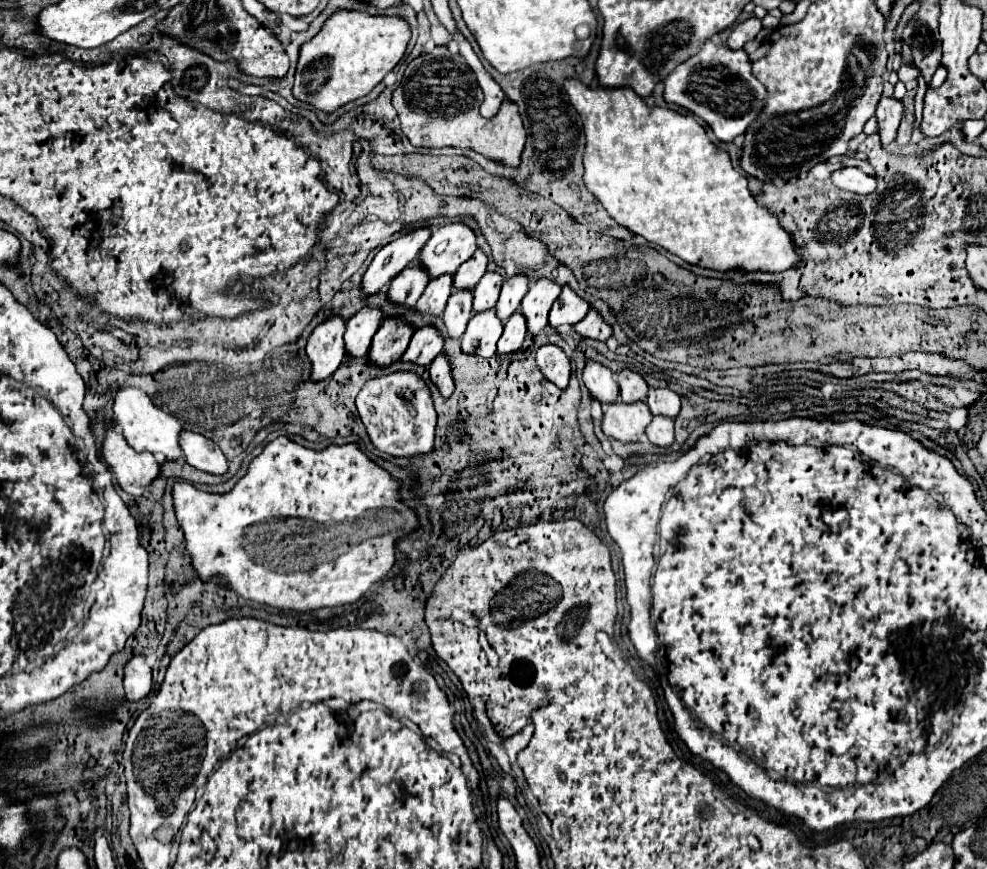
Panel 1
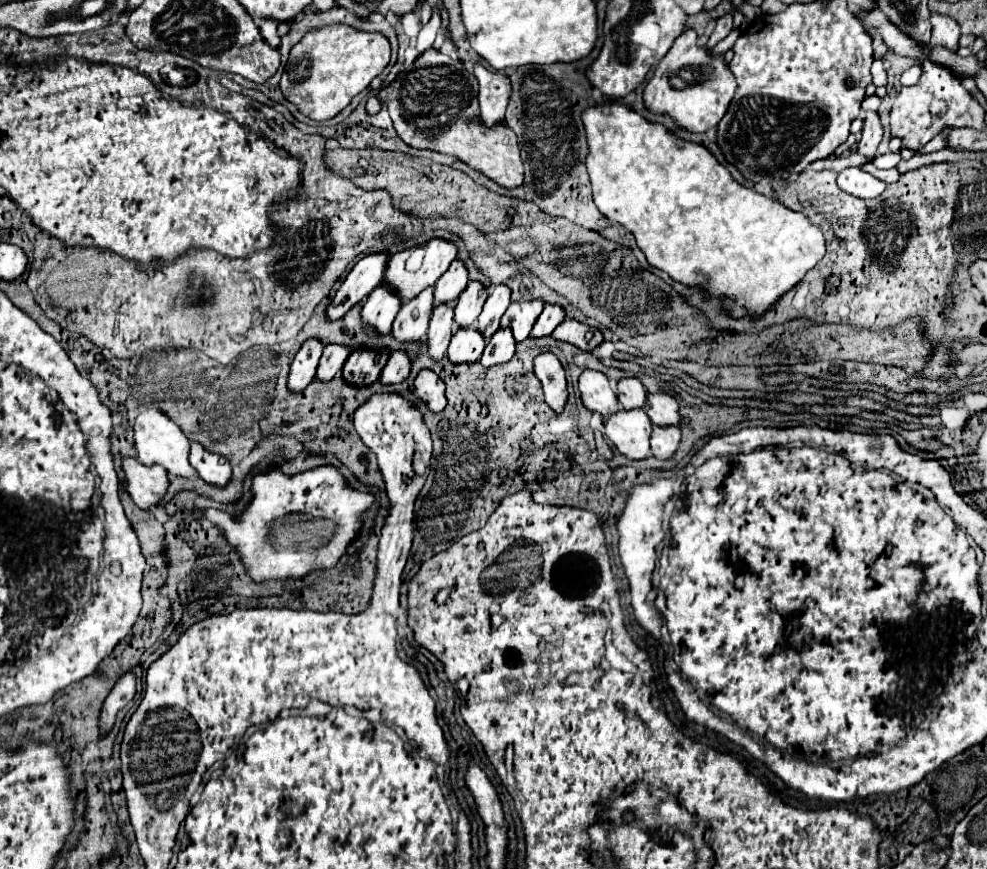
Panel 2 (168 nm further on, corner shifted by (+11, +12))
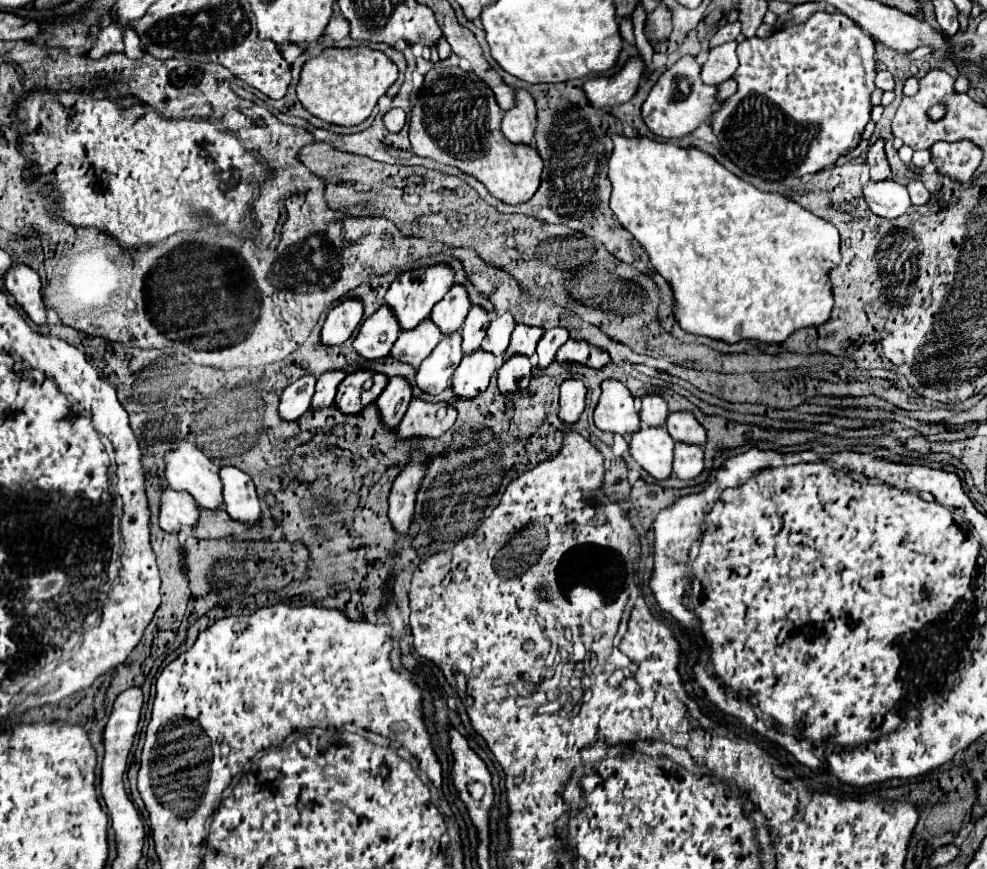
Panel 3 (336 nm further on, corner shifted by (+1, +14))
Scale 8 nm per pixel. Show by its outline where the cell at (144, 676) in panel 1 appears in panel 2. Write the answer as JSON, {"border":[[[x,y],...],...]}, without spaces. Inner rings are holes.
{"border":[[[128,671],[116,681],[114,689],[110,691],[110,695],[104,701],[102,715],[100,715],[102,733],[108,733],[108,729],[114,725],[118,709],[122,709],[134,697],[134,693],[136,693],[136,677],[132,671]]]}

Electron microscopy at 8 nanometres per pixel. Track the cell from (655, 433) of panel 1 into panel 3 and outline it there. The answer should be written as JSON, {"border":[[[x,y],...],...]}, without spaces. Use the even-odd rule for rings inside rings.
{"border":[[[698,445],[674,447],[674,475],[682,481],[696,479],[704,471],[704,451]]]}

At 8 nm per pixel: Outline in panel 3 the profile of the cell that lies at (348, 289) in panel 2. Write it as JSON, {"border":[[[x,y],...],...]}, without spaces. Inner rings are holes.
{"border":[[[346,299],[340,305],[332,307],[324,327],[320,331],[320,343],[326,347],[342,345],[356,329],[362,319],[362,301],[360,299]]]}

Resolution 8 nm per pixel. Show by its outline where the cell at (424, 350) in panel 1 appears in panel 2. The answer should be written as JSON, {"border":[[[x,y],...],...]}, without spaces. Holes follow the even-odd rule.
{"border":[[[402,349],[392,351],[386,367],[382,369],[380,381],[382,383],[400,383],[402,379],[408,377],[410,367],[412,367],[412,361],[410,361],[410,357],[408,357],[406,351],[402,351]]]}

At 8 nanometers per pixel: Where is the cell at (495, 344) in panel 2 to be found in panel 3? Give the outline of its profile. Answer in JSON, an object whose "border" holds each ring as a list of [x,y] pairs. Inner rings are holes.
{"border":[[[512,357],[508,359],[498,371],[498,389],[504,397],[528,389],[532,377],[532,365],[526,357]]]}

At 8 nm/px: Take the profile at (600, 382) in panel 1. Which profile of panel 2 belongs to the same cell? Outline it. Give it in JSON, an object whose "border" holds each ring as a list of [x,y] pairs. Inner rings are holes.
{"border":[[[584,369],[580,375],[580,397],[582,403],[590,409],[590,411],[598,411],[600,415],[610,415],[614,411],[618,411],[618,399],[616,393],[608,381],[608,377],[602,371],[594,371],[594,369]]]}

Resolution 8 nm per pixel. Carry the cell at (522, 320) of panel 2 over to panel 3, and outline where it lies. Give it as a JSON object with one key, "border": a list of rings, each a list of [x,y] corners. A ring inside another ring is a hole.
{"border":[[[516,325],[512,331],[510,345],[504,353],[504,361],[508,361],[514,355],[526,355],[532,357],[536,353],[536,343],[540,341],[544,329],[542,327],[526,327],[526,325]]]}

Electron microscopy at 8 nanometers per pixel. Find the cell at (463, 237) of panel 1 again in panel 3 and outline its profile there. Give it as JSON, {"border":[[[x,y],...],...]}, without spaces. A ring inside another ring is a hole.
{"border":[[[434,265],[424,271],[408,271],[408,273],[402,273],[396,277],[396,281],[390,285],[390,289],[386,293],[386,305],[392,309],[402,331],[410,331],[410,329],[418,327],[418,323],[428,317],[434,303],[438,303],[452,287],[452,275],[454,273],[448,265]]]}

